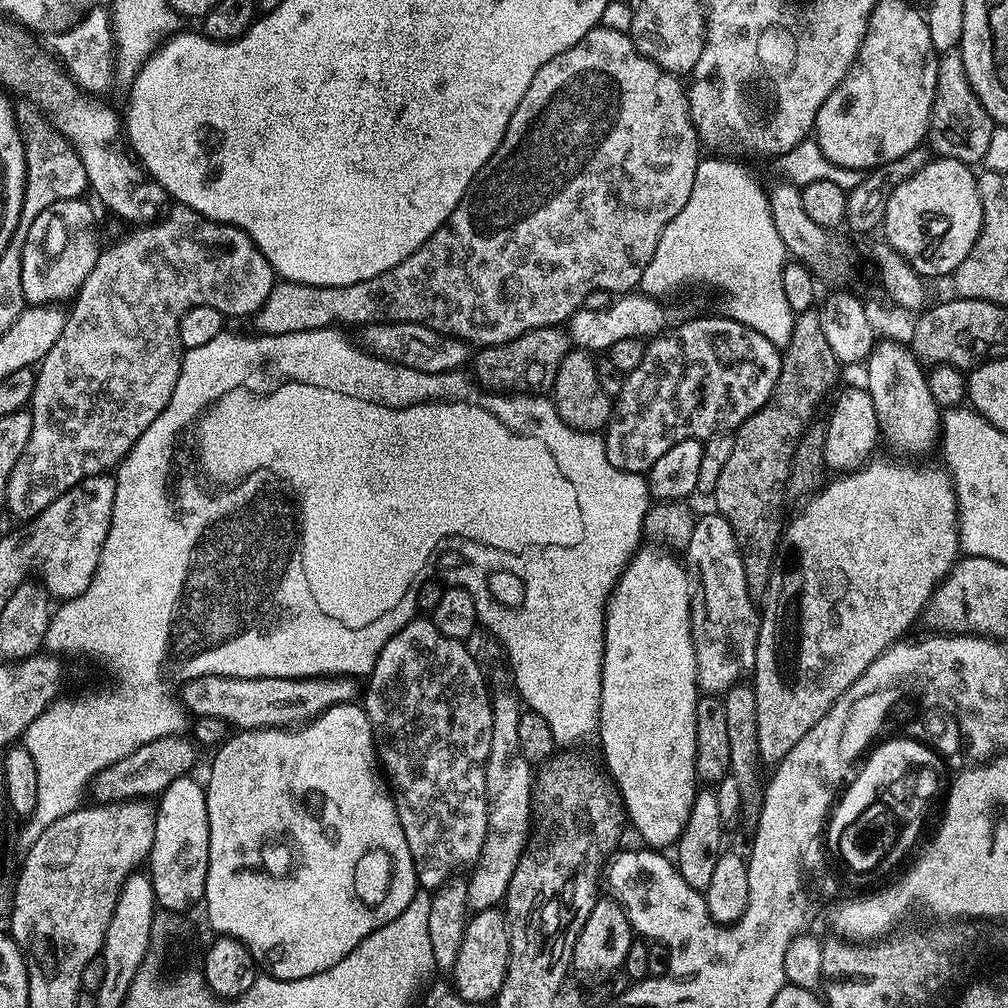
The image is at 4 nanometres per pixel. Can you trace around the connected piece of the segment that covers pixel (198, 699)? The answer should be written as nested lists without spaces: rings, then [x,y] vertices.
[[[203,676],[186,682],[181,689],[181,703],[193,717],[222,718],[236,730],[254,728],[295,729],[310,720],[315,720],[326,710],[339,704],[351,704],[357,699],[357,681],[351,676],[303,676],[301,680],[294,678],[236,678],[234,676]]]

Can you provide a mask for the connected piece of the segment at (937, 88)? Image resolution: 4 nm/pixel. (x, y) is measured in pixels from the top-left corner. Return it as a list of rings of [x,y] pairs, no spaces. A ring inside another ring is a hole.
[[[959,51],[943,53],[938,62],[938,82],[934,86],[934,102],[926,137],[927,143],[932,143],[931,151],[946,160],[957,160],[969,166],[979,165],[990,148],[993,129],[990,114],[986,114],[978,94],[974,94],[966,78],[966,66]]]

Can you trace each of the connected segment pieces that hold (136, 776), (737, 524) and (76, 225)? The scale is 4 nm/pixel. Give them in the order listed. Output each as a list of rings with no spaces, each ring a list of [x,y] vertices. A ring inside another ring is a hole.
[[[183,735],[158,738],[154,742],[146,742],[146,746],[138,746],[134,754],[126,754],[126,758],[118,758],[101,772],[95,772],[90,781],[93,805],[117,804],[123,800],[137,798],[156,798],[165,792],[178,778],[189,775],[196,764],[198,748],[191,739]]]
[[[819,311],[799,313],[792,321],[790,342],[782,350],[780,373],[772,396],[757,412],[750,414],[750,418],[746,418],[740,423],[740,427],[735,429],[734,451],[730,454],[726,466],[722,466],[722,475],[716,483],[715,511],[724,516],[734,530],[736,545],[742,558],[742,570],[746,574],[748,594],[753,598],[763,597],[768,588],[772,565],[782,543],[782,521],[785,519],[784,508],[786,508],[785,488],[795,448],[813,427],[812,419],[815,418],[820,403],[824,399],[825,401],[829,399],[828,391],[836,384],[836,371],[838,365],[834,358],[834,350],[830,350],[830,342],[826,342],[826,333],[822,330]]]
[[[81,198],[54,202],[54,206],[46,206],[46,210],[34,218],[34,226],[30,226],[30,234],[26,234],[26,246],[22,250],[22,294],[29,305],[56,306],[61,303],[59,300],[71,301],[80,291],[82,282],[90,278],[90,270],[94,270],[94,262],[98,262],[100,257],[102,243],[96,233],[96,216],[86,201]]]

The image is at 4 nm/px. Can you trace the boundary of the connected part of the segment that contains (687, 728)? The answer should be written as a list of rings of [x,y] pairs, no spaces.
[[[645,550],[637,551],[636,555],[624,570],[620,581],[613,588],[611,596],[608,597],[608,607],[604,613],[604,661],[602,662],[602,678],[600,679],[600,718],[598,721],[598,733],[600,732],[600,748],[604,751],[603,763],[606,765],[606,771],[609,776],[616,782],[616,787],[620,790],[620,796],[624,800],[624,810],[627,819],[636,827],[636,832],[645,840],[647,847],[652,850],[668,850],[675,845],[679,840],[682,830],[686,826],[686,822],[690,818],[690,810],[694,806],[694,798],[698,791],[698,781],[696,778],[696,767],[694,766],[694,754],[696,753],[696,702],[698,699],[698,685],[696,682],[696,651],[692,646],[692,623],[690,622],[690,598],[692,597],[688,592],[688,574],[679,559],[675,555],[664,553],[660,550],[648,550],[652,552],[644,552]]]

